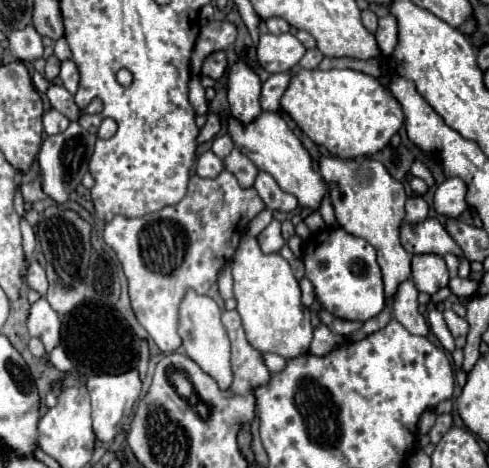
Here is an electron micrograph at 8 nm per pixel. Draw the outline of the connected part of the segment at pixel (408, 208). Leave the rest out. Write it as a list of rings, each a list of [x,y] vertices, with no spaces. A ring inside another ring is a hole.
[[[413,196],[413,198],[407,198],[407,204],[405,204],[405,220],[409,224],[417,224],[421,220],[427,218],[427,202],[423,200],[423,196]]]

